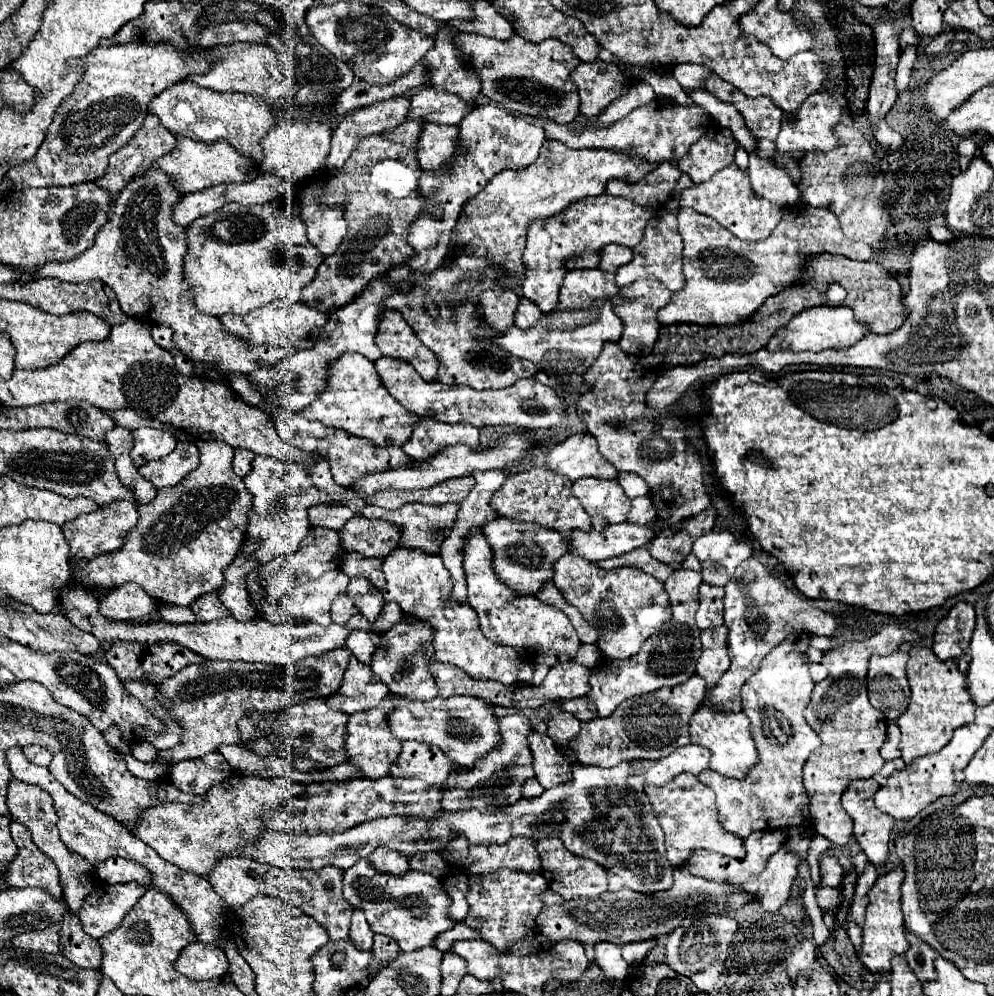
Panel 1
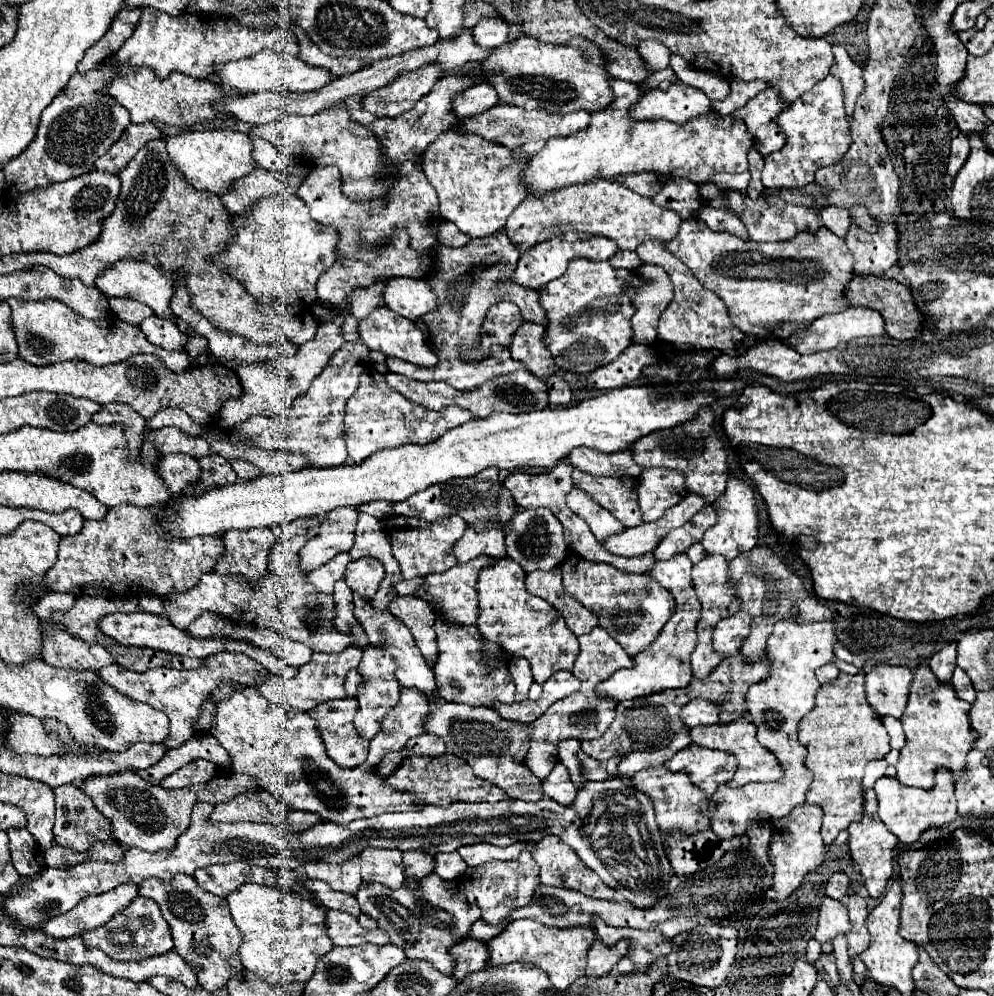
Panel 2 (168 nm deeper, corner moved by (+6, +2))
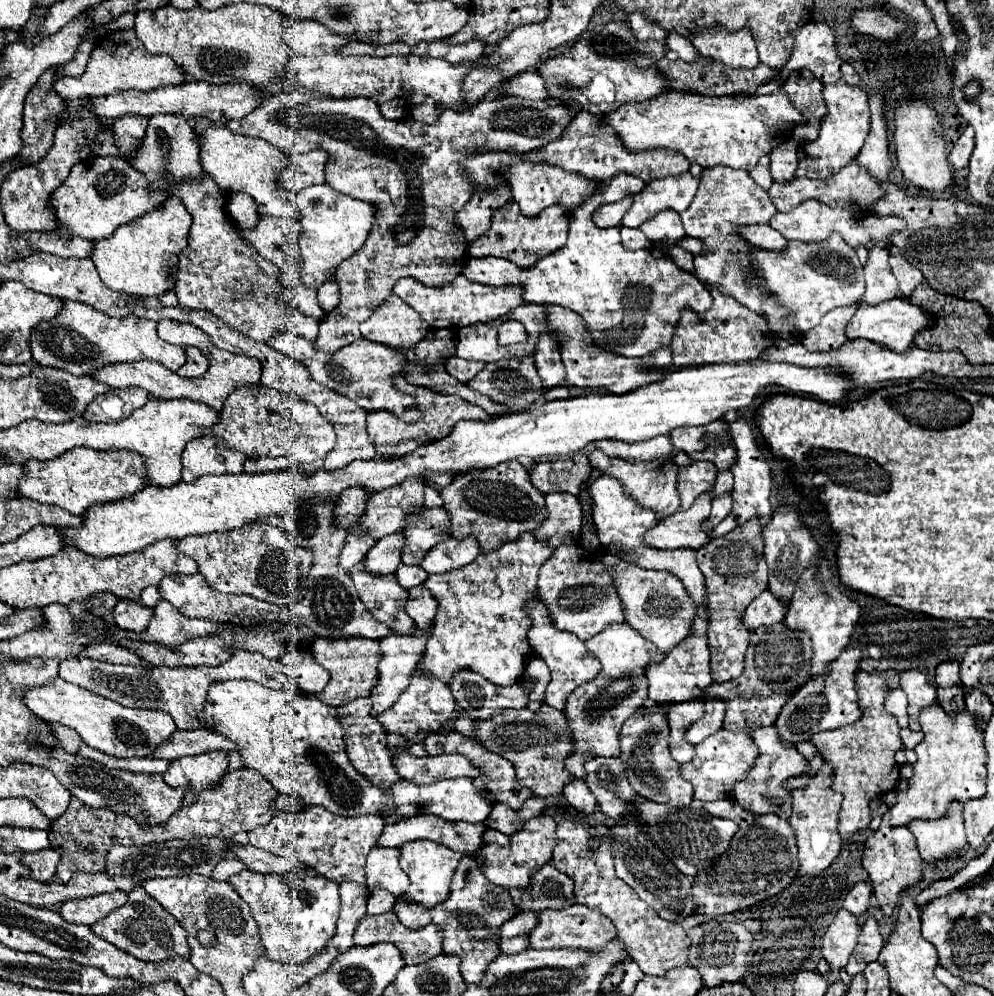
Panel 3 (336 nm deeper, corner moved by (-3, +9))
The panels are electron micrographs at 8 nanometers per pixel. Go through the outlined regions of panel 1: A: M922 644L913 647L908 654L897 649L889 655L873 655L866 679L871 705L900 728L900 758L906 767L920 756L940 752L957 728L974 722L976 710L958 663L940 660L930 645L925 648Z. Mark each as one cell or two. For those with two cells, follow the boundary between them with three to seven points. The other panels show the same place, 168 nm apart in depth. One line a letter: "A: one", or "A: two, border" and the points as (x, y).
A: two, border (908, 654), (905, 673), (910, 696), (908, 704), (895, 721)

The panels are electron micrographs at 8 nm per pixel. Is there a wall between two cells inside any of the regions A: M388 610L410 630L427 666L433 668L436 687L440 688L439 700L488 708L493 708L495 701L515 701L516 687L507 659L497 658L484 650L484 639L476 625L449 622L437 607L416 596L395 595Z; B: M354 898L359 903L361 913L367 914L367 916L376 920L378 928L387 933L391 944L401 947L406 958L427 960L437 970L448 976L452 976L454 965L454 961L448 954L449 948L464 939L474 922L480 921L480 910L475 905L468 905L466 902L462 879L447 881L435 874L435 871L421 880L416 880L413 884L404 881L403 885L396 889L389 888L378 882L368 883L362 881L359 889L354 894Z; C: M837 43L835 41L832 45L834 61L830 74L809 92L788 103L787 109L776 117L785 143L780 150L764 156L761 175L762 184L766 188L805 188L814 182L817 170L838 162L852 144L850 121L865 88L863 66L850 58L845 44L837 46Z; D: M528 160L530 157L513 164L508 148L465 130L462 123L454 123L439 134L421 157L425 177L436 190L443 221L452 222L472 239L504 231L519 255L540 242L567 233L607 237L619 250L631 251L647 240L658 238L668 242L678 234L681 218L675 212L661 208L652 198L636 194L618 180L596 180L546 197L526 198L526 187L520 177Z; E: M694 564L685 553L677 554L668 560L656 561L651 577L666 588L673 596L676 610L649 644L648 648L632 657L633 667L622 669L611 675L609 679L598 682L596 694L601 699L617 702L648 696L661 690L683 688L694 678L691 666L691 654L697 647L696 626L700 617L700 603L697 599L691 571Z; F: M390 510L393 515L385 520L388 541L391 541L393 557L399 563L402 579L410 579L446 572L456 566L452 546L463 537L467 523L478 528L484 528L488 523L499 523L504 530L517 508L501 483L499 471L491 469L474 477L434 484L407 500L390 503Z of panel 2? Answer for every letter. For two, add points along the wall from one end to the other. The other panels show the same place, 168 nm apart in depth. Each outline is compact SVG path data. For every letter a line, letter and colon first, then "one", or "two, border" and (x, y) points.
A: two, border (434, 607), (435, 619), (433, 629), (435, 633), (436, 656), (433, 668)
B: one
C: two, border (830, 74), (840, 82), (843, 94), (842, 105), (845, 116), (849, 121)
D: two, border (526, 198), (509, 214), (504, 230)
E: one
F: two, border (393, 514), (420, 517), (426, 521), (433, 521), (439, 517), (455, 514), (466, 523)

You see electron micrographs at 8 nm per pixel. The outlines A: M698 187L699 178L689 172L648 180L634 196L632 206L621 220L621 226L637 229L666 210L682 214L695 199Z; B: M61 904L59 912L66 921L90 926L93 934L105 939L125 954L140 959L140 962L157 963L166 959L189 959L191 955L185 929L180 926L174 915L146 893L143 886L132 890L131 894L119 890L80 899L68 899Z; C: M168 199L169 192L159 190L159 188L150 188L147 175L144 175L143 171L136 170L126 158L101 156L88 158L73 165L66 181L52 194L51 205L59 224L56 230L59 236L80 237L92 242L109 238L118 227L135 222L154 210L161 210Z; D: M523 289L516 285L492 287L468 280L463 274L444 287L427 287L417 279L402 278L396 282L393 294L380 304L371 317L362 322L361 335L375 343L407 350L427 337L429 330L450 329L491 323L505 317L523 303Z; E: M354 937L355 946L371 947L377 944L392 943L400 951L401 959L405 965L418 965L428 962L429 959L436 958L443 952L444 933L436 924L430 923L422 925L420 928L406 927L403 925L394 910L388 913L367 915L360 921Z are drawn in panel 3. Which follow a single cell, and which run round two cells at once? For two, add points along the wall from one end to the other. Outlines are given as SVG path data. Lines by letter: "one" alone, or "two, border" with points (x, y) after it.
A: one
B: two, border (128, 894), (123, 904), (114, 908), (90, 926)
C: one
D: two, border (393, 294), (396, 294), (411, 306), (429, 329)
E: one

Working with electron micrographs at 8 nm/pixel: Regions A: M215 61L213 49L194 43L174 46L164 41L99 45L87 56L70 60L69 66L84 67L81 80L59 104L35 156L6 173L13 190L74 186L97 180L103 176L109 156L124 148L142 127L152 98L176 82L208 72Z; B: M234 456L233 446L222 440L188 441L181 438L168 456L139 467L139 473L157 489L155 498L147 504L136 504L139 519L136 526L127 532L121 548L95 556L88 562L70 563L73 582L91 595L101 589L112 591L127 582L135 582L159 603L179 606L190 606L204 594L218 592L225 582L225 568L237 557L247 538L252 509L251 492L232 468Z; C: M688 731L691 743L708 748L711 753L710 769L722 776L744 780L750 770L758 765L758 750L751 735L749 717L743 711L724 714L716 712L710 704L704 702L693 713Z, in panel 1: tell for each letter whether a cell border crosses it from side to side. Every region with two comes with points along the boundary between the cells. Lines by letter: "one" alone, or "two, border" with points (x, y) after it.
A: one
B: two, border (194, 441), (199, 461), (196, 468), (192, 469), (175, 485), (159, 487), (157, 489)
C: one

